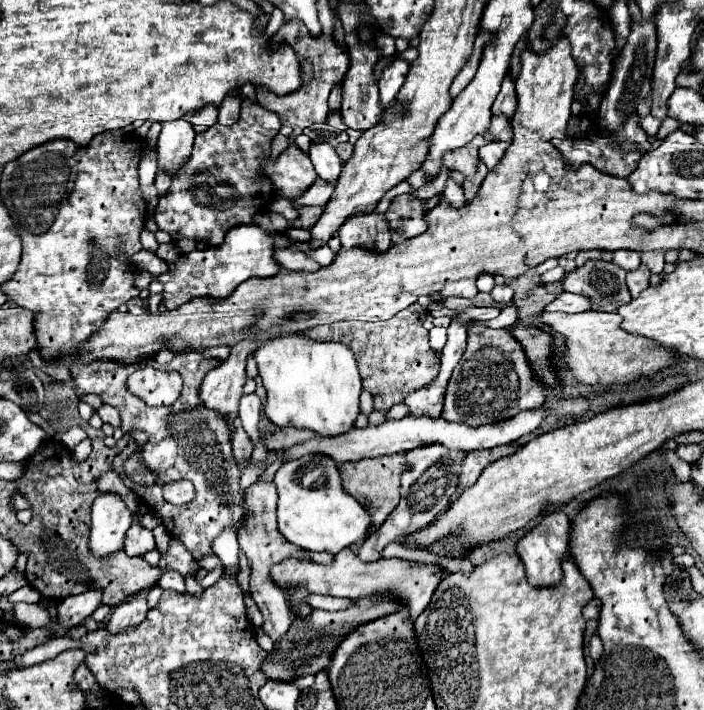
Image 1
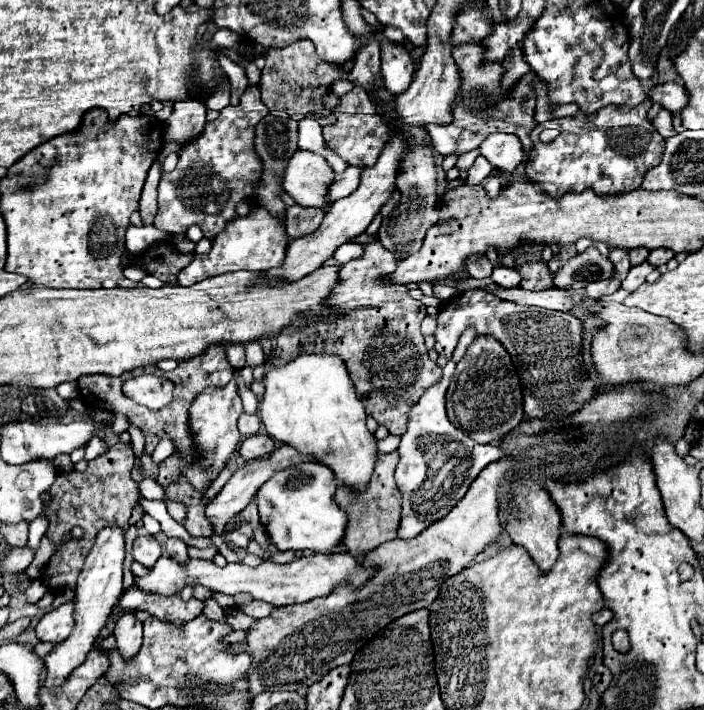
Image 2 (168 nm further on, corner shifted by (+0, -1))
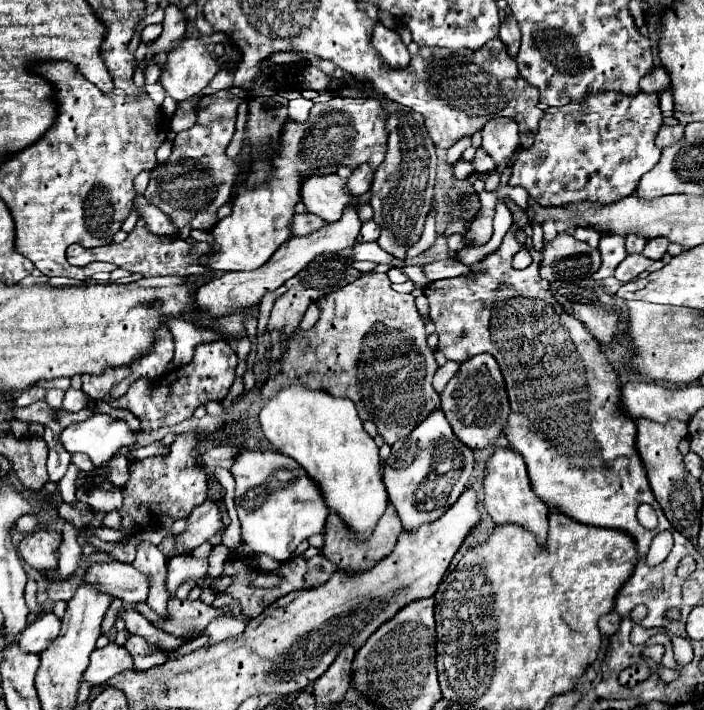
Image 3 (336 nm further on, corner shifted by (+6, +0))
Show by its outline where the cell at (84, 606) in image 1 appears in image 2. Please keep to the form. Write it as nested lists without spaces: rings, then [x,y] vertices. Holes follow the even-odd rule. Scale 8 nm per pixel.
[[[62,604],[60,608],[44,614],[40,618],[40,622],[36,624],[36,638],[40,642],[50,642],[50,644],[58,644],[62,640],[66,640],[74,628],[74,618],[72,618],[72,610],[74,604]]]

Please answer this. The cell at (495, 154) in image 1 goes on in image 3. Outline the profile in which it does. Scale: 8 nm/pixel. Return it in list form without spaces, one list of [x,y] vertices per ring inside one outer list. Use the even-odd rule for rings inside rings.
[[[492,119],[482,129],[482,149],[494,163],[512,161],[520,147],[518,125],[512,119]]]

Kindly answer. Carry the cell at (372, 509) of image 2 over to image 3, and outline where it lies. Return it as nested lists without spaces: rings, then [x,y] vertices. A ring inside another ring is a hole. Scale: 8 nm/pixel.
[[[388,505],[386,513],[380,517],[380,521],[376,523],[376,529],[372,531],[372,535],[364,541],[356,539],[356,535],[348,529],[346,523],[342,523],[342,519],[330,511],[328,515],[328,523],[326,523],[326,531],[324,531],[324,547],[322,547],[322,555],[328,557],[330,561],[334,561],[338,565],[338,569],[346,569],[346,571],[364,571],[368,567],[372,567],[376,561],[384,559],[396,545],[398,535],[402,533],[402,523],[396,515],[396,509],[392,505]]]

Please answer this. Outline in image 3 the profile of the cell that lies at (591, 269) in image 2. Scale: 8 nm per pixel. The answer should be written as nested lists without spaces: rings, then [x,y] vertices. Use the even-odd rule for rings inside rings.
[[[562,233],[542,251],[540,275],[546,281],[588,279],[600,267],[600,253],[588,243]]]

